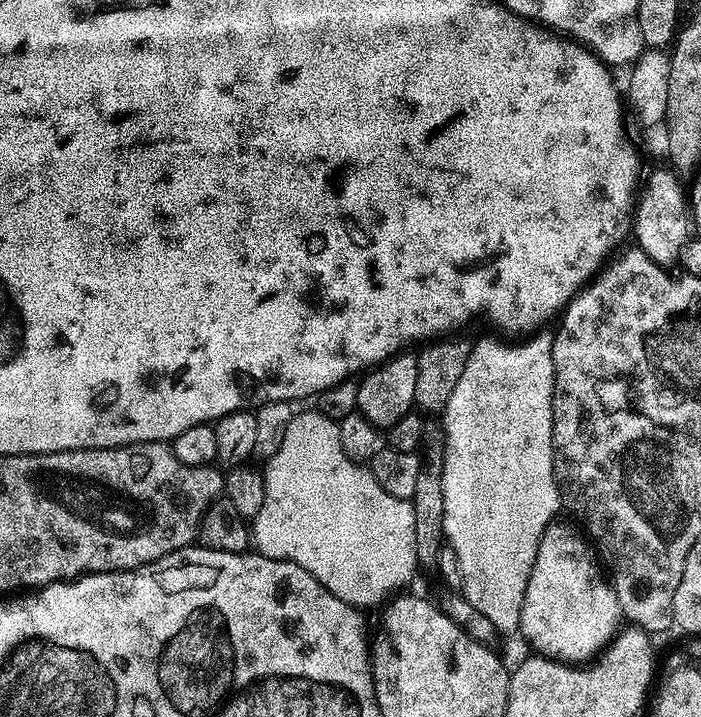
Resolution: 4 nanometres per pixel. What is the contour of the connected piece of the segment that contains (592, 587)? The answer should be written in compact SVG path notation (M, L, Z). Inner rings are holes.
M560 523L549 524L540 539L536 561L530 570L526 586L526 598L522 602L519 635L528 639L533 653L549 660L559 660L576 666L581 662L591 661L603 653L617 635L622 617L616 591L606 579L593 545L583 535L580 537L570 525Z

